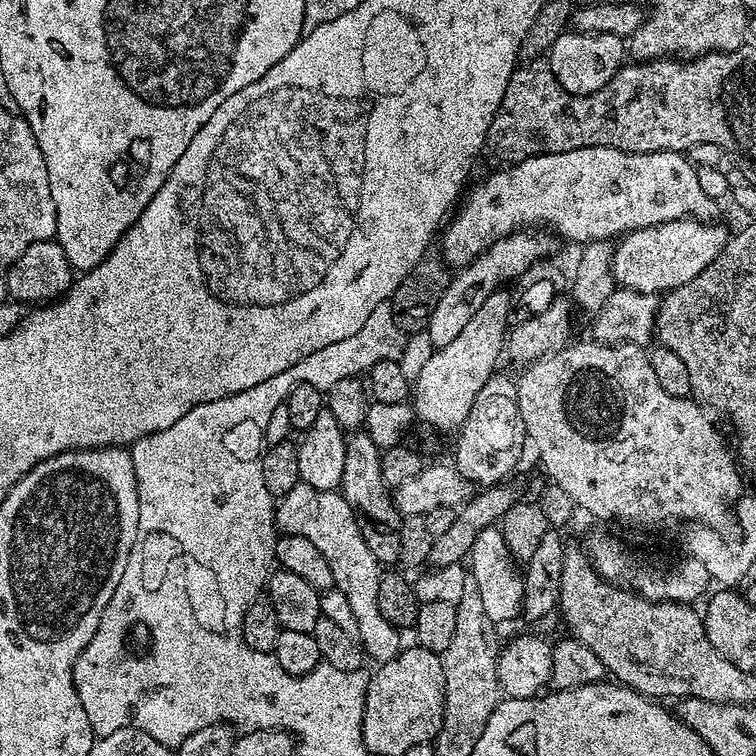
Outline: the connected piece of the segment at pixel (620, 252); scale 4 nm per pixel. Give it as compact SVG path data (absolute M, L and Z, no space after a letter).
M695 218L667 220L664 224L654 224L645 228L635 228L623 237L621 244L615 245L612 254L612 279L617 285L633 288L636 292L663 294L671 289L690 282L714 260L728 241L729 229L717 222L705 222Z

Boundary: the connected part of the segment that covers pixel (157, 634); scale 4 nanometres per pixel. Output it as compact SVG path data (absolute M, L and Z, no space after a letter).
M274 374L272 378L258 382L258 386L250 386L248 390L242 390L238 394L194 406L186 414L182 414L178 422L174 422L176 432L168 432L168 504L152 504L152 512L144 512L144 536L134 538L134 546L126 558L126 570L122 570L122 578L104 608L98 630L72 667L72 681L78 690L82 710L86 710L86 718L90 718L90 726L97 737L114 734L114 730L134 727L150 734L150 738L158 738L158 742L163 744L185 740L189 732L202 730L200 720L208 720L208 672L249 672L253 668L252 659L248 656L252 647L245 644L242 638L242 618L244 609L250 607L265 587L274 564L278 539L274 498L270 490L266 490L260 461L266 447L267 422L264 420L264 408L274 408L284 402L285 396L290 394L295 385L296 376Z

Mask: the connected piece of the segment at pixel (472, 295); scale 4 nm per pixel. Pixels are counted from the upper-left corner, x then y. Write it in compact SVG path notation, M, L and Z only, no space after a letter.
M544 230L509 232L506 236L493 239L488 248L477 254L473 260L469 260L465 268L459 269L449 279L447 290L442 294L442 298L438 298L438 306L434 306L428 319L426 333L428 332L428 340L432 346L441 348L455 338L458 330L462 330L462 326L466 326L466 322L474 318L474 310L478 310L484 299L501 287L500 280L515 281L516 277L522 275L532 264L545 259L552 248L551 238L553 239Z

